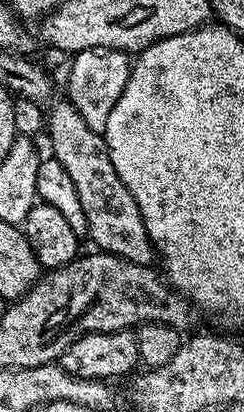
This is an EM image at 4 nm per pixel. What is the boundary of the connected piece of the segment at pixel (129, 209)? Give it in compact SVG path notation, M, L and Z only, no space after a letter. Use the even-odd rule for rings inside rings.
M67 101L56 103L46 115L46 135L52 138L51 154L60 162L62 169L74 181L78 189L78 201L82 201L82 213L86 213L87 238L92 238L99 250L117 255L119 259L129 259L143 267L154 259L154 248L148 240L146 225L130 189L122 185L122 177L110 161L108 146L101 132L90 129L78 113L78 109Z

